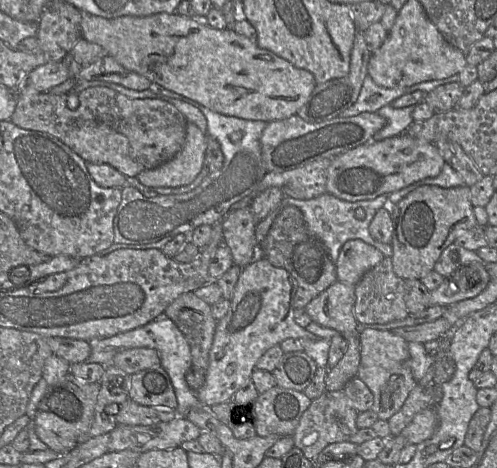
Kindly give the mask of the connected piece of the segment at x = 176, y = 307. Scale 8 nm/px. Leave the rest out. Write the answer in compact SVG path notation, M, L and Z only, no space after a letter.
M186 292L166 308L163 316L170 318L183 333L190 346L192 366L197 367L205 375L217 325L217 320L211 312L211 305L198 298L194 292Z

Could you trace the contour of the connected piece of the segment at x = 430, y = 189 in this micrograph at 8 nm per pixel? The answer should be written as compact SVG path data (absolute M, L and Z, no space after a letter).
M425 185L410 192L396 205L387 201L385 206L391 214L395 231L391 242L394 273L403 280L421 279L431 271L442 252L458 234L478 227L474 206L470 200L470 187L442 188Z

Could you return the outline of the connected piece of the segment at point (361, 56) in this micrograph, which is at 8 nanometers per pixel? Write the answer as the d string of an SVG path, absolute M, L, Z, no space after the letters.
M357 31L354 39L348 75L316 84L308 101L297 112L297 116L309 123L320 123L342 117L342 114L357 101L363 81L368 76L368 62L371 57L362 32Z

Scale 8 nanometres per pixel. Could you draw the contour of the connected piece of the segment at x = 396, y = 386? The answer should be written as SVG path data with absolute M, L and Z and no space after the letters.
M359 327L360 364L357 378L362 380L373 394L372 410L379 419L388 421L403 406L417 381L409 367L408 342L391 330Z

